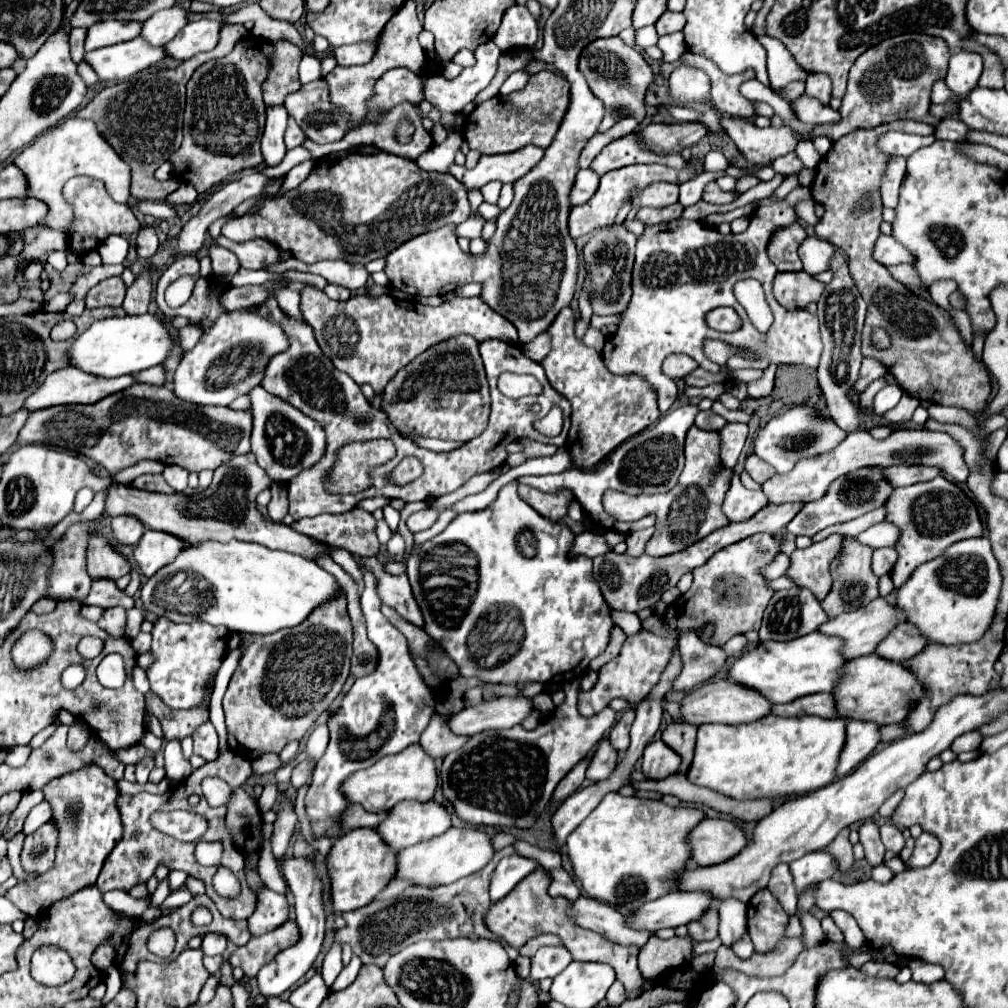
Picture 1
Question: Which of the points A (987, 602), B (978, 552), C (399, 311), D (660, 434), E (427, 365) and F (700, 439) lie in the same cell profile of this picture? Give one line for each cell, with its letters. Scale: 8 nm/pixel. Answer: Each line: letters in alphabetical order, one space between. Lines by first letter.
A B
C
D
E
F

